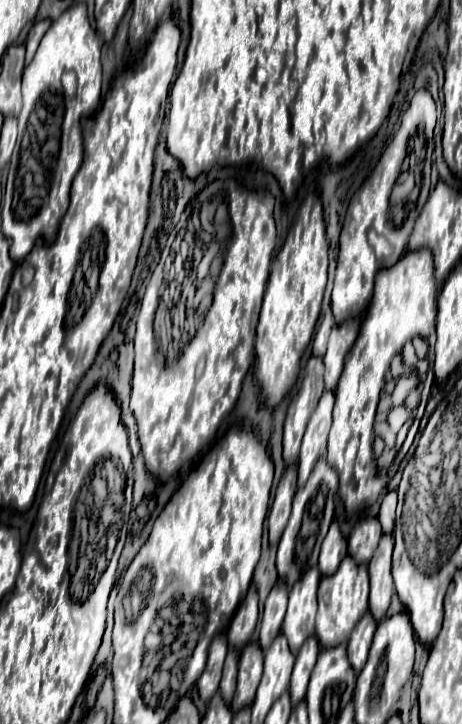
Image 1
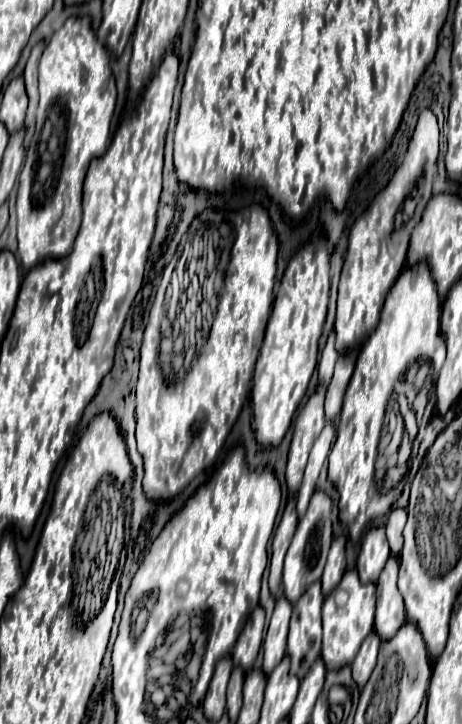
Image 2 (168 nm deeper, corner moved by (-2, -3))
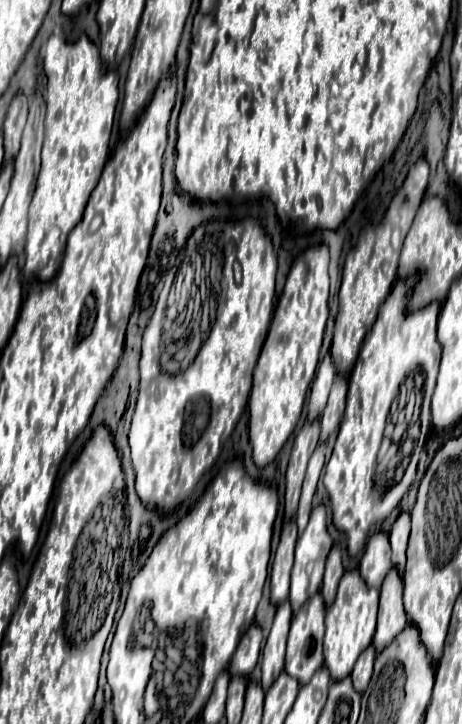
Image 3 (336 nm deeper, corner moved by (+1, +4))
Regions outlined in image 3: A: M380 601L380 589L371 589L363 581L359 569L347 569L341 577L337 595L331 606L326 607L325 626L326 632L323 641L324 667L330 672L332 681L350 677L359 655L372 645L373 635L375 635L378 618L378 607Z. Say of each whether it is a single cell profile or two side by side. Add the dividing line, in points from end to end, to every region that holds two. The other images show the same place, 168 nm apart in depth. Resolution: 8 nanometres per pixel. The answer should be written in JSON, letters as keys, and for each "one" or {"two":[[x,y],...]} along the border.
{"A":"one"}

